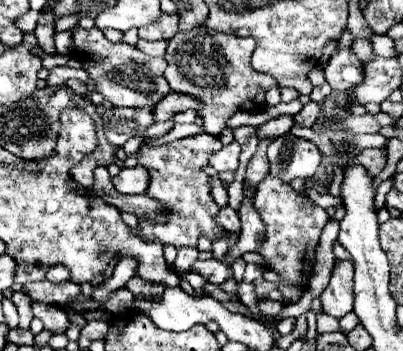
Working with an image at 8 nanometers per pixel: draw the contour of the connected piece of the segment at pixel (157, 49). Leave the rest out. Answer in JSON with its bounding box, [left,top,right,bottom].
[136,39,168,57]

